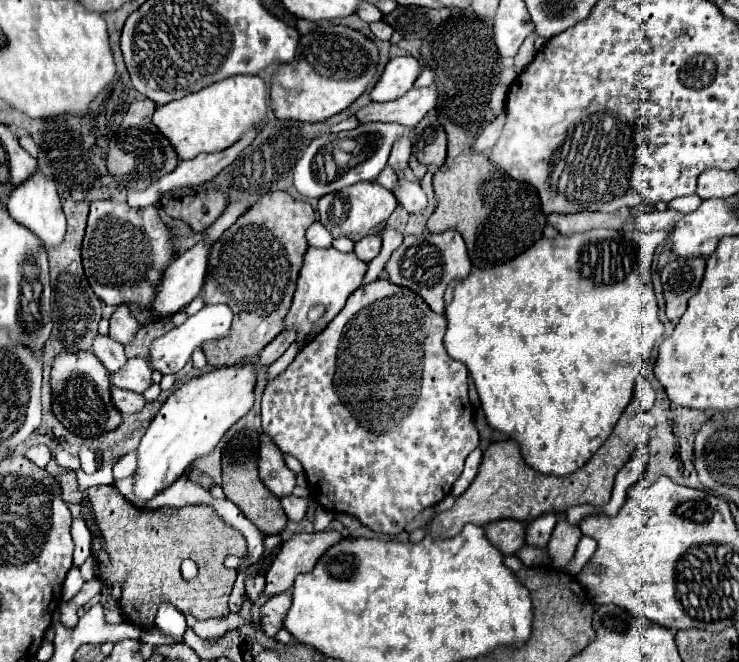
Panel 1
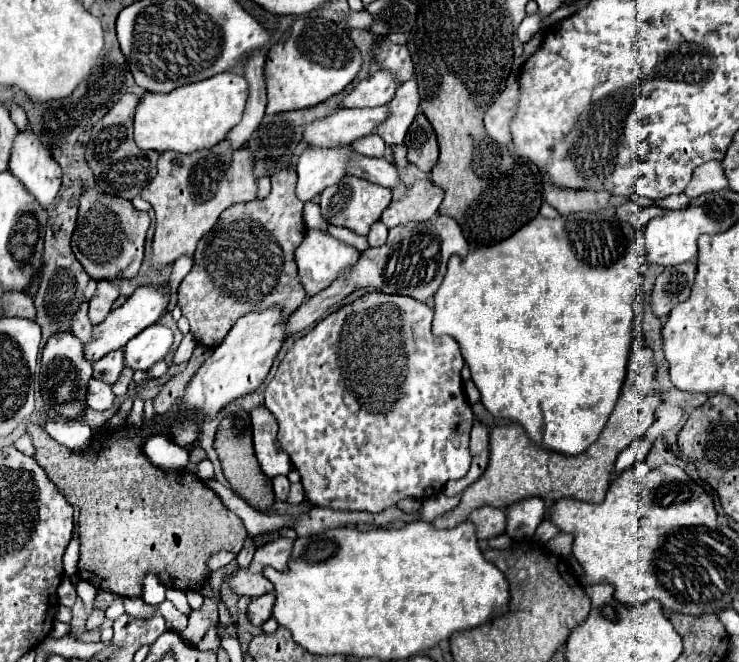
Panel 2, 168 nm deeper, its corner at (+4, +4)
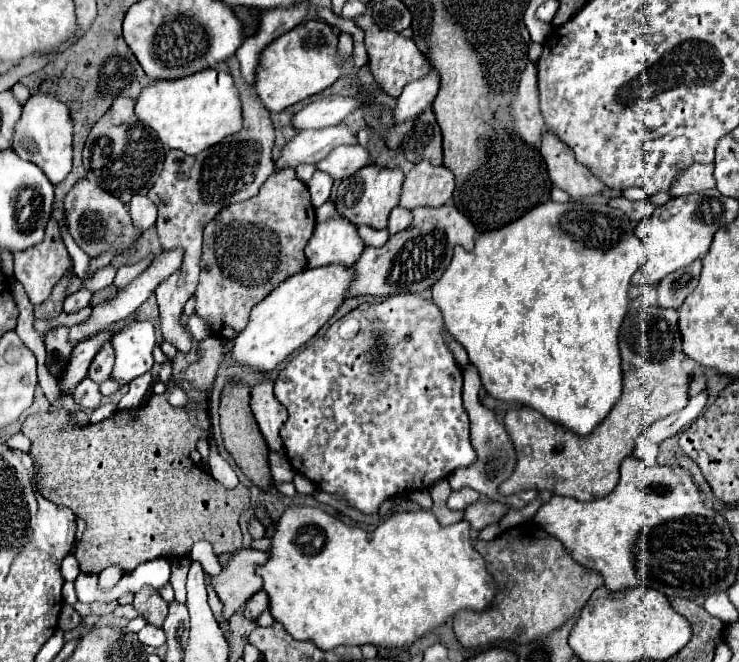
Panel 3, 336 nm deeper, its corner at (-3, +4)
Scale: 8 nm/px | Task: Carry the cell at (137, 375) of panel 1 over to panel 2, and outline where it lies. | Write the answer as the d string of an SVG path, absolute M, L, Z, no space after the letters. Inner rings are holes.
M114 350L108 356L104 356L102 360L94 362L94 378L106 382L106 384L114 384L120 378L120 372L126 368L124 364L124 350Z

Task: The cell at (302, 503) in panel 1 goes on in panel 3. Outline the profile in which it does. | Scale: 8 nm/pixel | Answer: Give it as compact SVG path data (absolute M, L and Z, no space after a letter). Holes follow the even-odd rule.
M269 450L269 466L271 466L275 482L291 482L293 476L295 476L295 470L291 468L291 464L289 464L285 454Z

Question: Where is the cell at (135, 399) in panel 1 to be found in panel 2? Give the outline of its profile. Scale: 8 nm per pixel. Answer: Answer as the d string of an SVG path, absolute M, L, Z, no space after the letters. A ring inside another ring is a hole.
M90 380L86 404L92 410L108 410L108 408L112 408L114 400L116 400L116 396L114 396L110 384L102 384L102 380Z

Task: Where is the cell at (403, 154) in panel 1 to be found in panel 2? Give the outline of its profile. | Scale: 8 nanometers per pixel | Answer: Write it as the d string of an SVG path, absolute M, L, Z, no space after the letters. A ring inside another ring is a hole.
M410 78L408 82L400 84L396 96L388 104L390 106L388 120L376 128L376 134L386 142L386 146L398 146L404 142L406 132L414 116L418 114L418 104L420 104L418 84L416 78Z

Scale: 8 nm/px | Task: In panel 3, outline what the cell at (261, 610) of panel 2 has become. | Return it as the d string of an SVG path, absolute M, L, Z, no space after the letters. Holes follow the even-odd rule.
M259 590L259 592L255 592L247 602L245 602L245 606L243 606L243 616L245 618L249 618L249 620L255 620L263 610L267 610L269 608L269 598L267 598L267 594L263 592L263 590Z

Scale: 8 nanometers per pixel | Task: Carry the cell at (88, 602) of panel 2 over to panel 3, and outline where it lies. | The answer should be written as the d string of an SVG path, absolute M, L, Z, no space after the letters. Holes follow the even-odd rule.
M109 566L99 574L99 586L101 588L113 588L121 580L123 572L117 566Z

